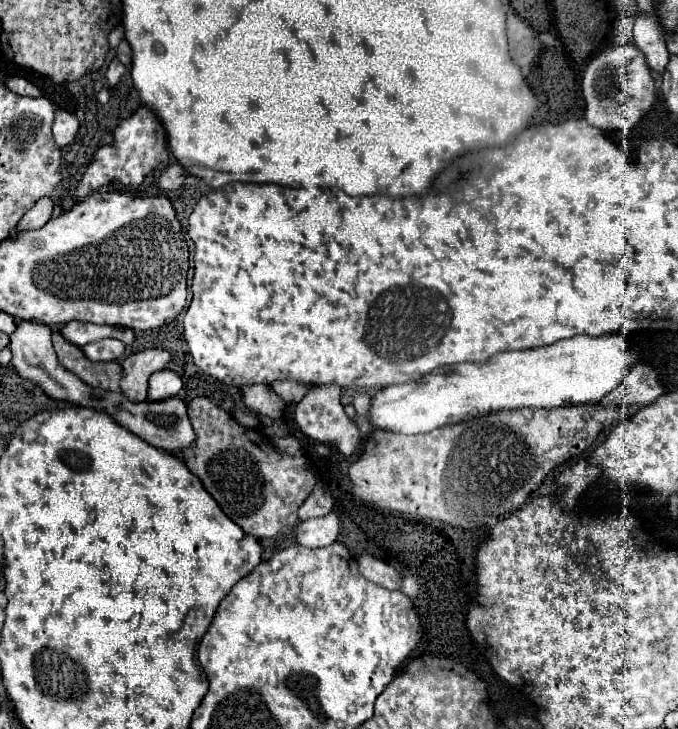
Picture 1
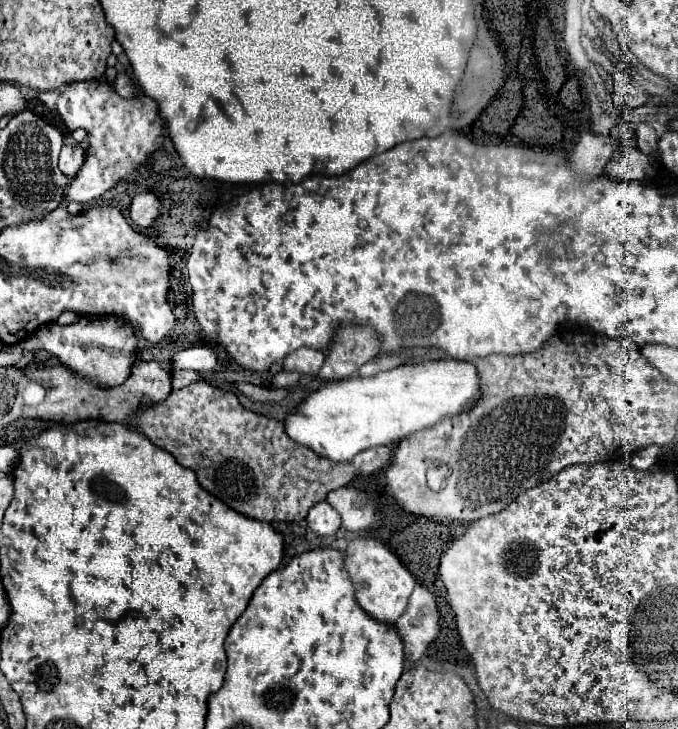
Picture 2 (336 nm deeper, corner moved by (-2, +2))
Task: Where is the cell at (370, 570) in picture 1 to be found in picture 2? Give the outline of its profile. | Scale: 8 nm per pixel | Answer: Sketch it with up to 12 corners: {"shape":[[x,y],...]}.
{"shape":[[354,539],[346,567],[364,611],[396,623],[416,579],[376,539]]}

